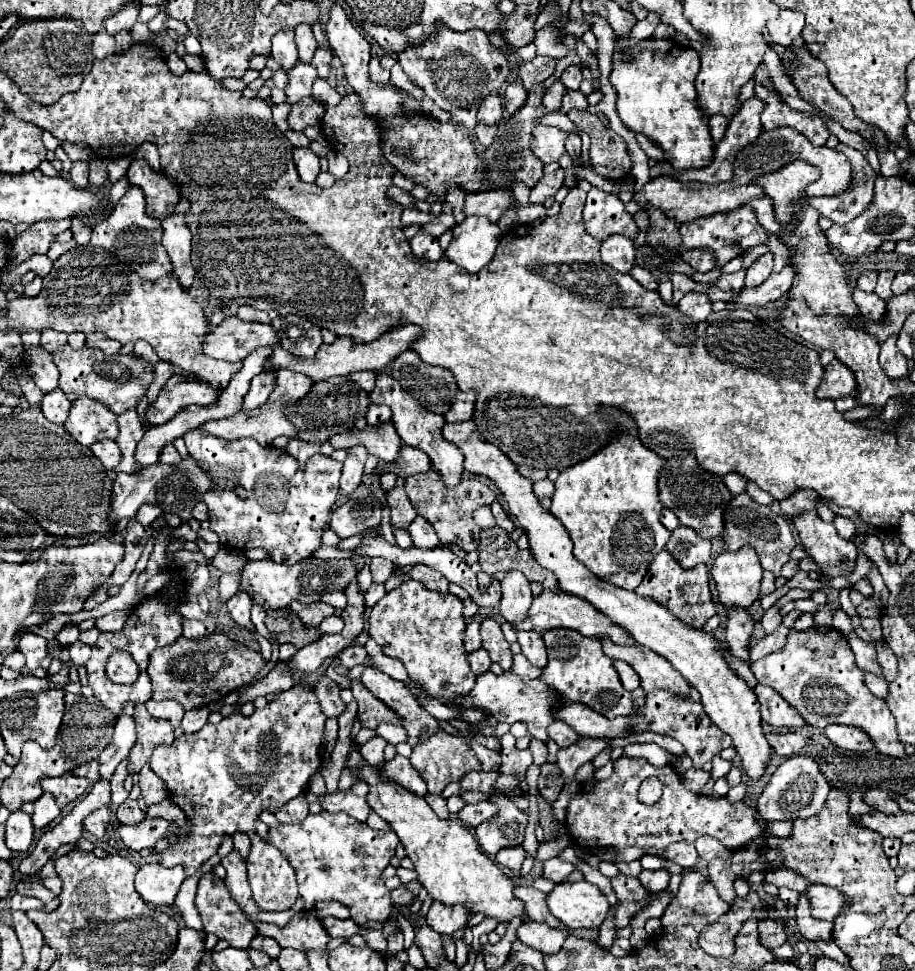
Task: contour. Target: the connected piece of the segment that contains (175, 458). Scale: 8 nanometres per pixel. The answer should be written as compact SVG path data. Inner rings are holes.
M167 444L167 446L163 448L163 452L161 452L159 462L163 462L163 464L179 464L179 462L181 462L181 456L179 456L179 452L175 450L173 444Z

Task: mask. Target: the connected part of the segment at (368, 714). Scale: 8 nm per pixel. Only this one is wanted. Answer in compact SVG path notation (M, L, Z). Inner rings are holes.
M353 680L351 692L353 692L353 696L357 698L357 704L359 704L357 716L361 718L363 728L377 728L381 722L389 722L389 724L399 724L401 722L401 718L395 716L395 712L391 708L387 708L379 698L375 698L361 684L361 680Z

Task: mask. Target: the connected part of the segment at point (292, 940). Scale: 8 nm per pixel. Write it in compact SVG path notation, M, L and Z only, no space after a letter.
M313 912L295 914L287 926L277 926L277 924L267 924L267 922L257 922L257 920L253 924L259 934L277 940L281 948L295 948L301 952L325 950L327 942L331 940Z

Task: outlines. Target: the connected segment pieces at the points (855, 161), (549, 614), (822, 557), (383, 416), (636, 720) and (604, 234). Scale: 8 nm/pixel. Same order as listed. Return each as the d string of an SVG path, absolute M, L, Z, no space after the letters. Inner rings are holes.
M839 144L837 148L855 166L857 182L847 194L841 194L841 198L809 198L809 204L815 206L821 216L827 216L835 224L847 224L849 220L859 216L869 206L869 202L873 198L875 172L867 166L867 160L861 156L859 150L853 150L845 144Z
M545 588L539 596L533 598L533 604L529 608L529 616L513 626L515 632L519 630L535 630L535 632L545 632L545 630L553 630L553 628L567 628L567 630L577 630L583 636L593 636L593 638L603 638L609 636L615 644L627 644L633 646L635 642L631 642L631 638L627 638L627 634L623 634L623 630L619 630L619 626L615 626L605 614L599 614L599 610L595 610L587 600L561 592L561 590L549 590Z
M805 510L803 514L795 514L791 520L805 550L825 570L829 578L853 572L855 544L839 538L835 526L823 522L817 510Z
M371 406L368 409L366 420L368 424L373 425L375 422L391 422L391 410L387 406Z
M655 690L655 692L647 694L645 706L631 714L627 728L633 734L653 730L653 732L659 732L659 734L665 734L665 736L679 740L685 746L687 754L691 756L693 768L703 768L703 764L709 762L713 756L717 756L723 748L733 746L731 738L723 730L719 730L719 726L715 726L711 722L711 718L703 710L701 702L695 702L695 700L679 696L679 694L671 694L665 690Z
M591 188L587 194L583 222L587 234L601 242L607 240L611 234L623 234L631 240L635 240L639 234L639 228L631 214L625 212L623 202L599 188Z

